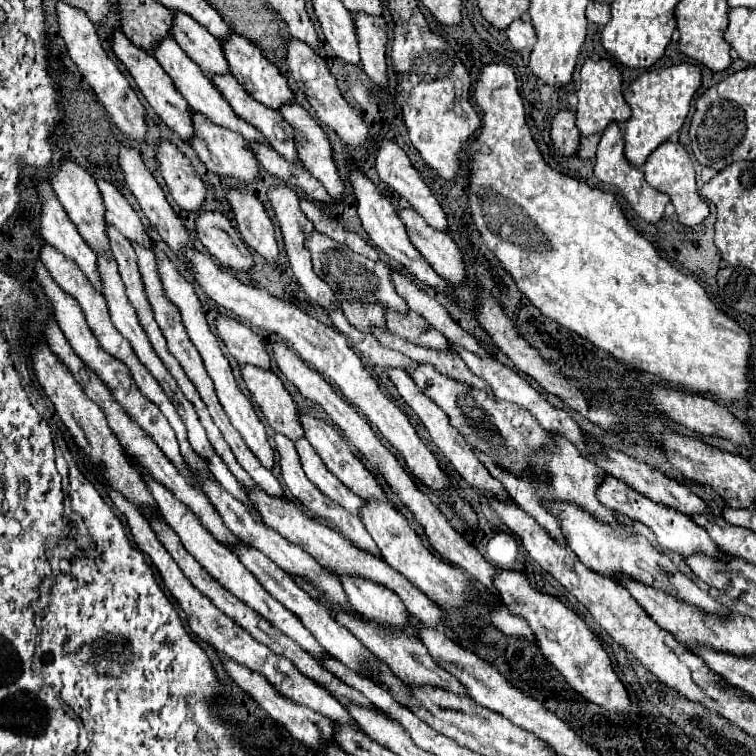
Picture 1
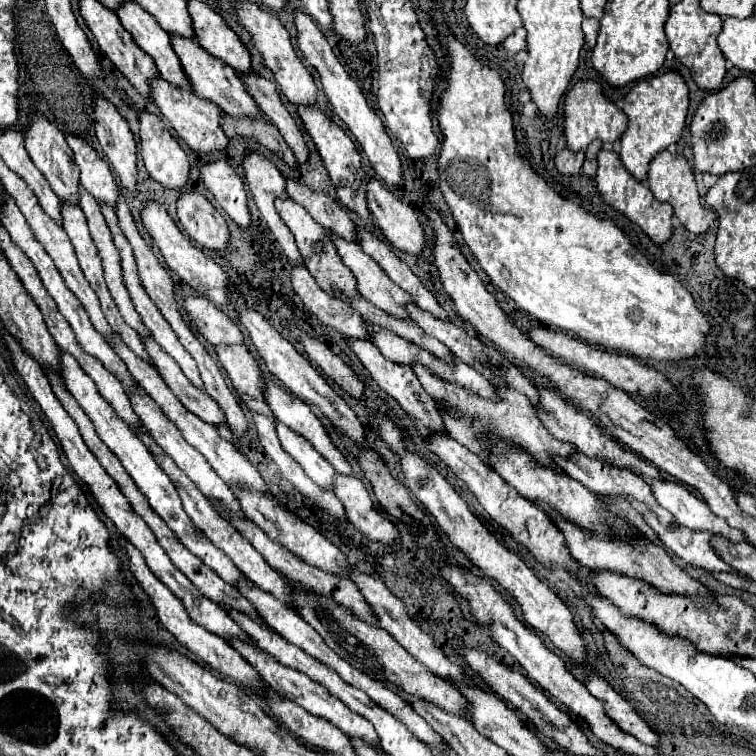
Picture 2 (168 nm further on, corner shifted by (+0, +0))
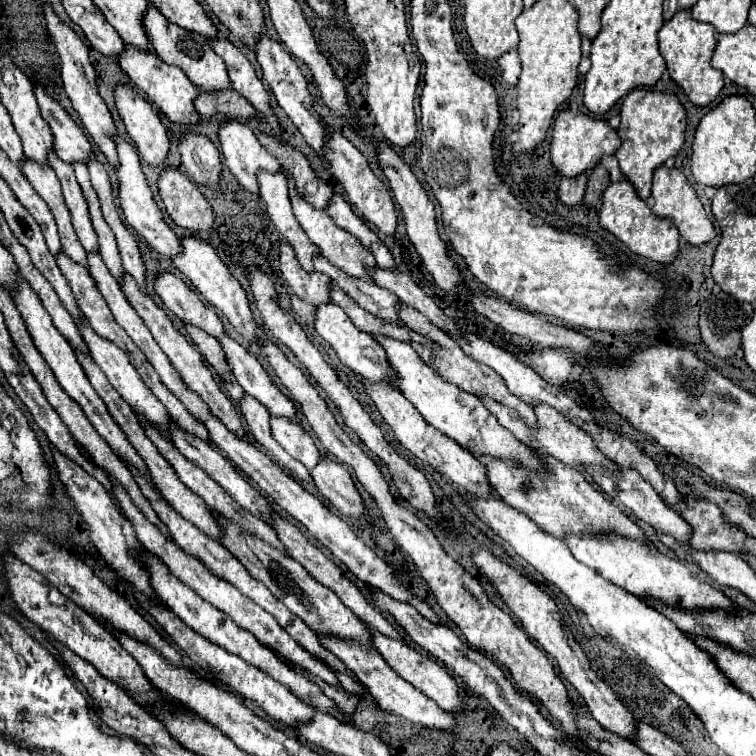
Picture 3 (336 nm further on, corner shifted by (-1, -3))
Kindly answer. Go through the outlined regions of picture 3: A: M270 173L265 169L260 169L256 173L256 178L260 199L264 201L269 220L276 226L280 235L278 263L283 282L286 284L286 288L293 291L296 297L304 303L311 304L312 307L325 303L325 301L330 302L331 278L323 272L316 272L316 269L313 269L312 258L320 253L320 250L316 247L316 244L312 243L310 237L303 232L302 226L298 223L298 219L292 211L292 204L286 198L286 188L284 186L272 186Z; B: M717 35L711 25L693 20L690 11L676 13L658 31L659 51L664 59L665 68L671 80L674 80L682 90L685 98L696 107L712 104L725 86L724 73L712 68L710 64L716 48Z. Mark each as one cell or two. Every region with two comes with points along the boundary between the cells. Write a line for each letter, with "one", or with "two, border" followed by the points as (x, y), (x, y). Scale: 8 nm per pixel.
A: two, border (280, 236), (293, 249), (299, 264), (308, 271), (313, 270)
B: one

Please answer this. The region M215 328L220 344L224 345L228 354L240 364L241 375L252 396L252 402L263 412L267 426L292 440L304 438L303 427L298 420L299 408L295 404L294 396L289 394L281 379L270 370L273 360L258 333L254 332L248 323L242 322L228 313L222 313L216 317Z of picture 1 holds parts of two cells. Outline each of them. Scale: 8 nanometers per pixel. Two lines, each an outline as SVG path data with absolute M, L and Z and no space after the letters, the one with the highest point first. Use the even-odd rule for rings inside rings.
M222 313L215 319L215 328L220 344L226 347L228 354L235 358L237 363L270 370L273 360L261 337L250 328L248 323L228 313Z
M250 364L240 366L252 402L263 412L267 426L292 440L304 438L303 427L298 420L299 408L281 379L271 370Z

